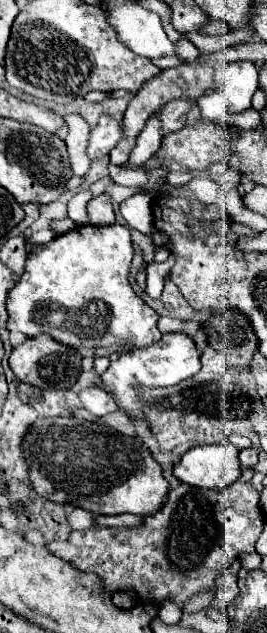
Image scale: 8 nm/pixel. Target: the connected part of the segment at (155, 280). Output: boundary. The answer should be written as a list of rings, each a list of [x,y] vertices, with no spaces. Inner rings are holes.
[[[170,254],[169,258],[162,263],[150,264],[146,274],[146,292],[151,298],[157,300],[162,293],[165,277],[174,266],[176,258]]]

